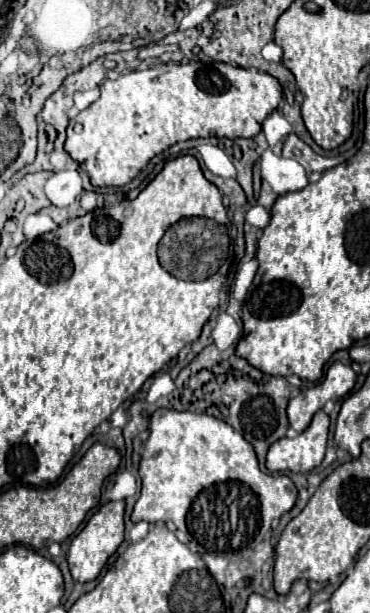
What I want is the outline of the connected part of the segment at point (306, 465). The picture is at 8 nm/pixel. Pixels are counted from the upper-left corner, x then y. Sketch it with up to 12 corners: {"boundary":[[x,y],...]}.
{"boundary":[[327,413],[269,447],[269,471],[307,473],[323,457],[329,437]]}

